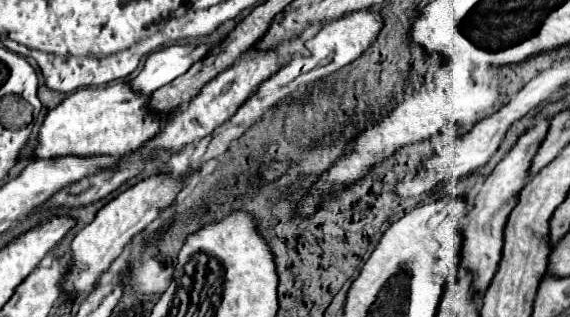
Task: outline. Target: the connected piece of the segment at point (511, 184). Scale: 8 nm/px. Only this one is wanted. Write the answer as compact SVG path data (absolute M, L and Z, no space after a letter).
M540 117L532 123L530 129L526 129L516 145L506 153L506 157L494 167L494 171L488 175L488 179L484 181L480 193L474 199L474 207L472 213L468 215L468 229L464 229L464 253L462 253L462 269L468 269L468 265L472 265L472 269L476 269L476 273L480 273L480 281L476 281L476 285L480 285L480 291L484 291L498 267L498 261L502 257L502 245L504 245L504 225L508 221L510 211L516 207L518 203L518 193L522 191L522 187L528 183L530 177L530 165L532 159L538 151L538 147L542 145L546 133L548 133L550 121Z

